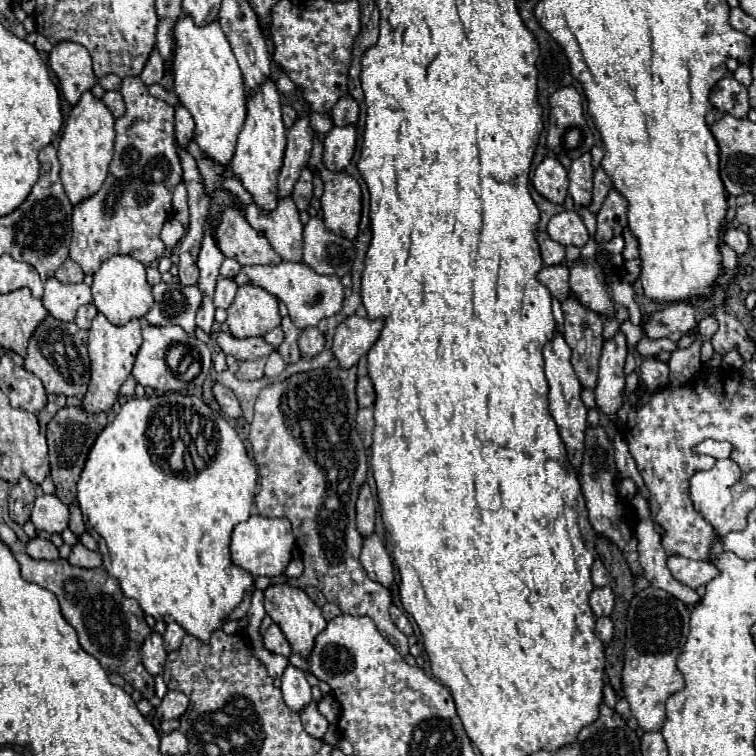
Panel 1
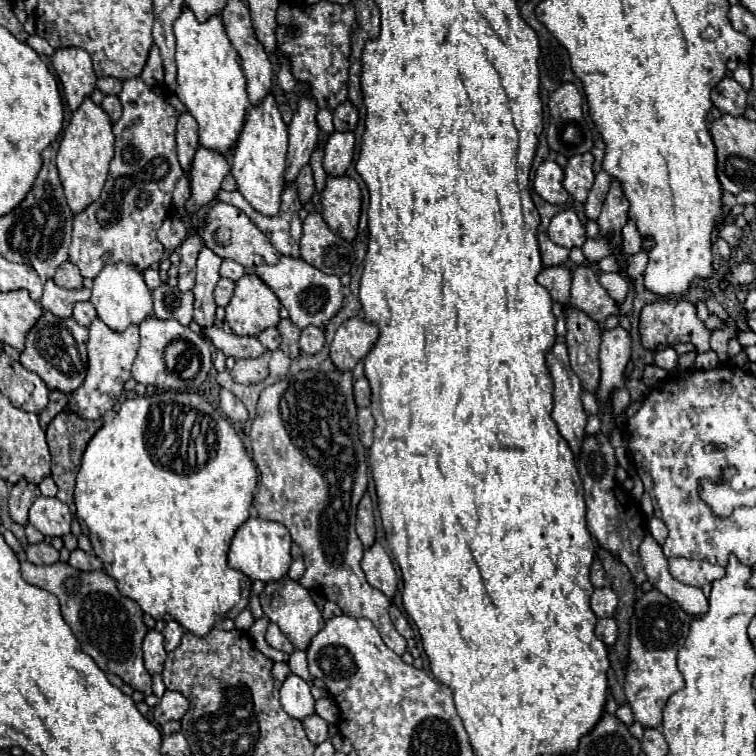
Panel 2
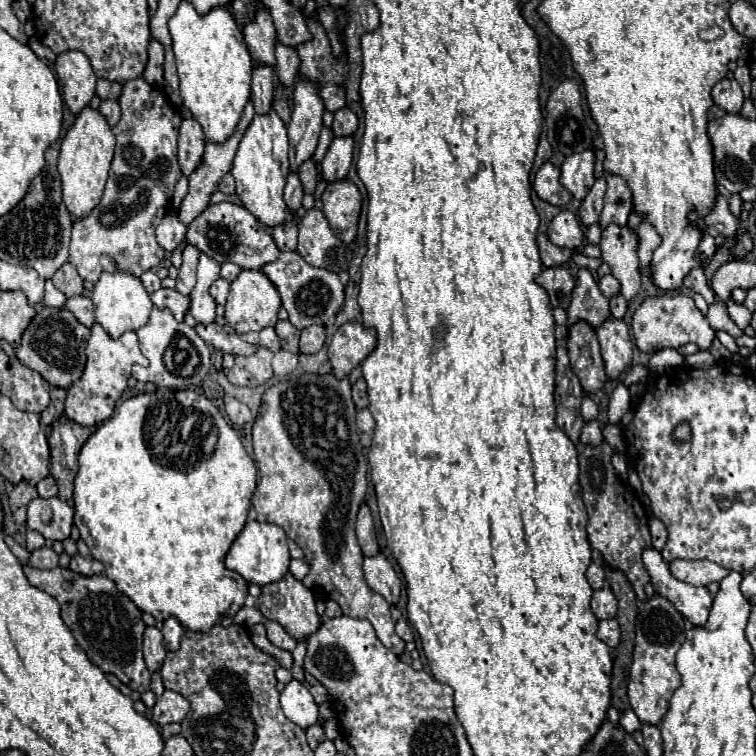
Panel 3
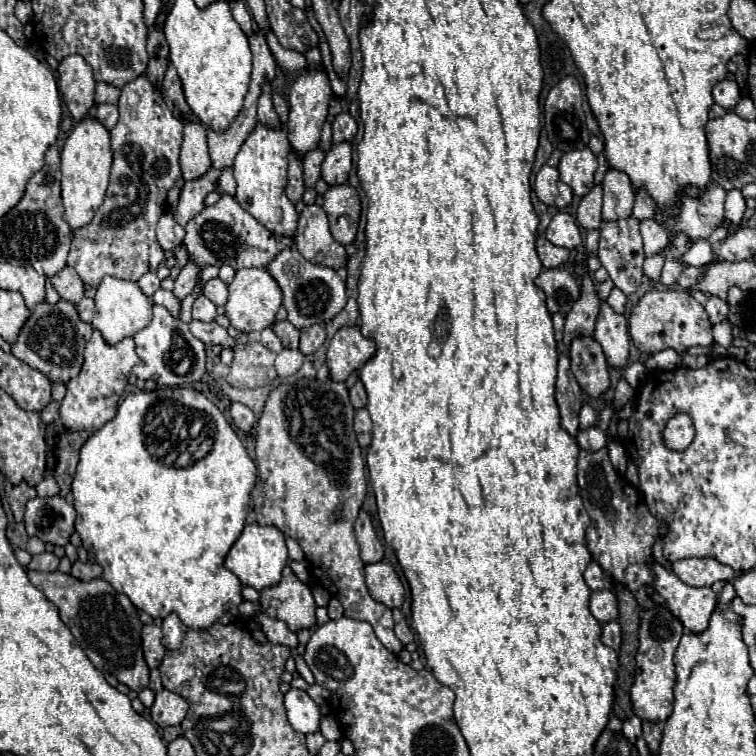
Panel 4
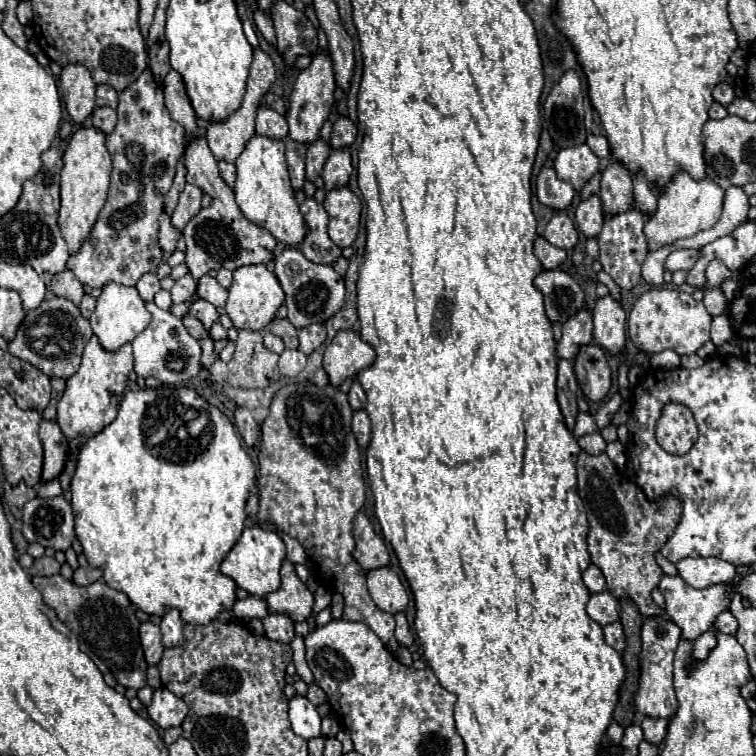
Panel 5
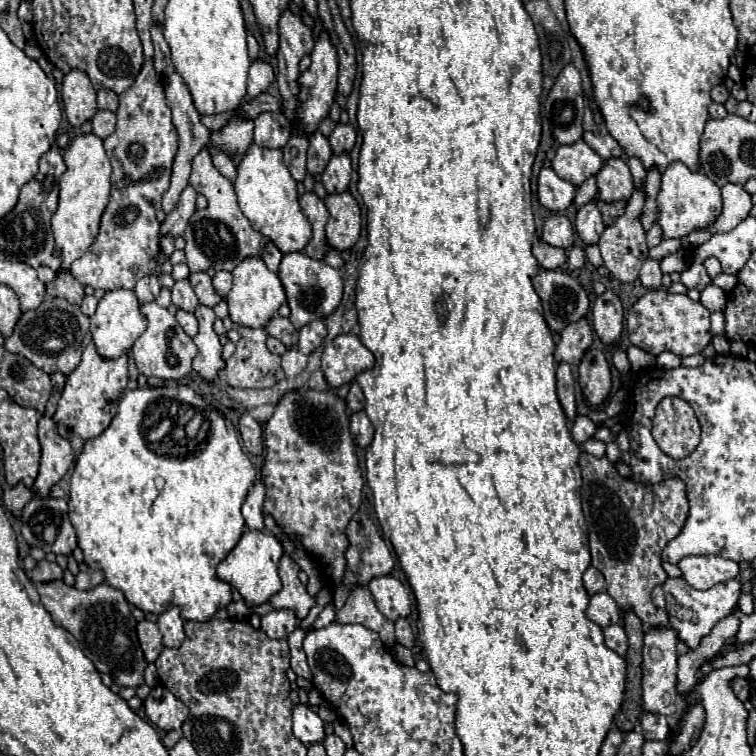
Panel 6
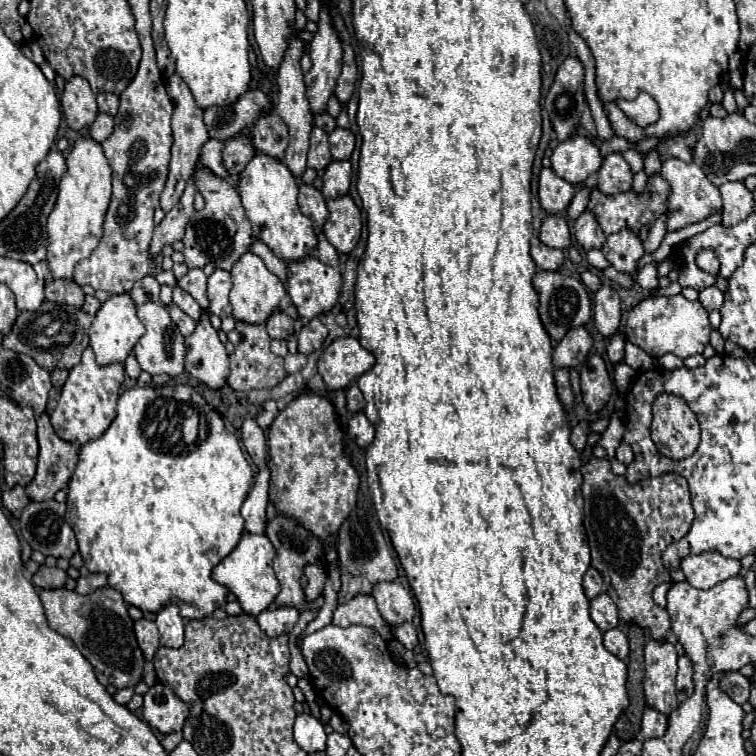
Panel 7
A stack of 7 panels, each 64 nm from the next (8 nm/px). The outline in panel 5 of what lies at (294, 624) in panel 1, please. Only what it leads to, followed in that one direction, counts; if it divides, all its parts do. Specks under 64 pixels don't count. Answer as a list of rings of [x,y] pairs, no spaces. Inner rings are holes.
[[[284,560],[280,576],[282,576],[282,586],[276,592],[268,594],[268,598],[266,598],[268,610],[270,612],[284,612],[294,622],[306,620],[312,612],[312,606],[314,606],[312,592],[306,588],[304,582],[300,582],[300,578],[296,576],[294,564],[290,560]]]

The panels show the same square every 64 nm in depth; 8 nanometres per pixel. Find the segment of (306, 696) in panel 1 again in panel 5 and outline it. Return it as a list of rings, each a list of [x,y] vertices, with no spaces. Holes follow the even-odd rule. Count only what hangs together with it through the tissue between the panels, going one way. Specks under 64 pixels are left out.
[[[294,696],[290,700],[290,722],[292,722],[292,730],[296,736],[310,740],[310,738],[318,738],[322,736],[320,732],[320,724],[322,718],[318,716],[318,710],[312,702],[308,702],[308,698],[302,696]]]

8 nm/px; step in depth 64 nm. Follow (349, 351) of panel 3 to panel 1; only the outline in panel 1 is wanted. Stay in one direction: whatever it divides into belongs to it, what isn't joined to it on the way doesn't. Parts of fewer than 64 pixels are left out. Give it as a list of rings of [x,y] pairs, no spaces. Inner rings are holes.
[[[356,314],[340,322],[332,344],[332,354],[342,368],[356,366],[358,360],[368,354],[368,350],[380,336],[382,324],[382,320],[368,320]]]

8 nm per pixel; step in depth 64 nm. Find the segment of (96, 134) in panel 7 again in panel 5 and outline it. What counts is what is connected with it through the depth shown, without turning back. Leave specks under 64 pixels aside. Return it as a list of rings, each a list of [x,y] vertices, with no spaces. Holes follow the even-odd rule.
[[[96,108],[94,114],[92,114],[92,124],[96,130],[104,132],[104,134],[110,134],[116,126],[116,110],[112,108]]]

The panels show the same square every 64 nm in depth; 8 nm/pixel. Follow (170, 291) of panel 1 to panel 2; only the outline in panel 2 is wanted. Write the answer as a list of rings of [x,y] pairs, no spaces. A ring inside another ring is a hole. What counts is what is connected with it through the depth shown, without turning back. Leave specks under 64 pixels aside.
[[[162,284],[156,290],[152,290],[152,300],[154,300],[154,316],[174,318],[184,326],[190,324],[194,304],[192,292],[180,292],[178,288]]]

